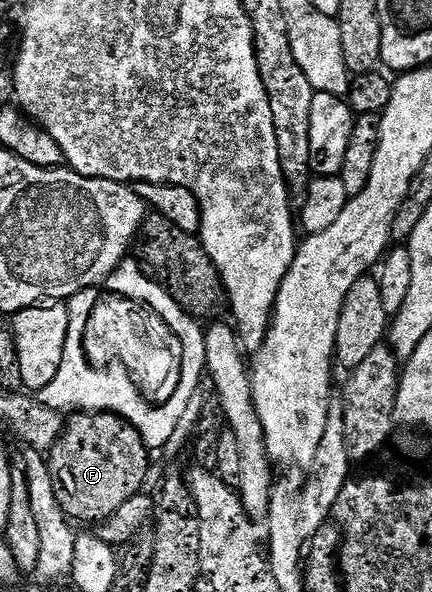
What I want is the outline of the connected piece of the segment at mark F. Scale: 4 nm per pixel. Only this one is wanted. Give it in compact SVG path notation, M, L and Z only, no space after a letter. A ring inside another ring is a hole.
M79 411L72 417L50 449L46 468L51 473L57 503L72 522L102 523L117 507L129 503L133 495L144 492L149 450L139 432L116 413Z

